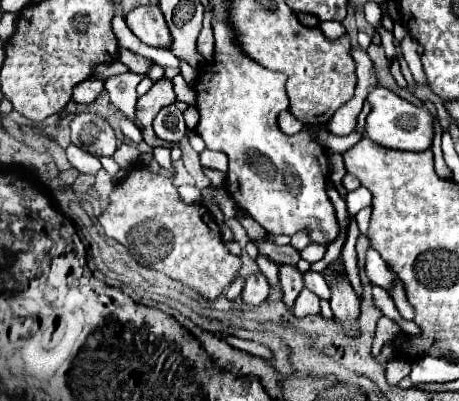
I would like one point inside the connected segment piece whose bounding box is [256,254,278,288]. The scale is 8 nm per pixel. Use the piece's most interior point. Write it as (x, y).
(267, 267)

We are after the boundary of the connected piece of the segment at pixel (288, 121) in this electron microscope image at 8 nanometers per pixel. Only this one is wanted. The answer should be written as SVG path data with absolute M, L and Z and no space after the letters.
M283 111L283 113L279 115L279 129L281 129L283 133L297 133L297 131L303 129L303 125L301 125L289 111Z

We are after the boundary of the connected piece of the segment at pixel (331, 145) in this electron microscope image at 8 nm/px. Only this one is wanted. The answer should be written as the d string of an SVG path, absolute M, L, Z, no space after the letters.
M319 131L317 141L319 141L329 153L343 153L345 149L353 147L355 143L359 143L363 137L365 137L365 133L361 133L361 131L353 131L353 133L347 135L347 137L337 137L337 135L331 135L331 133L325 133L325 131Z

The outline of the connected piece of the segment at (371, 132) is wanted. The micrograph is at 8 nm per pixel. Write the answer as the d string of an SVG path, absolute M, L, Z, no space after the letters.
M373 87L369 91L367 101L371 103L371 111L365 119L365 133L369 139L375 143L389 147L389 149L399 149L399 151L427 151L433 145L433 121L435 117L425 109L409 103L407 99L395 95L387 87Z

